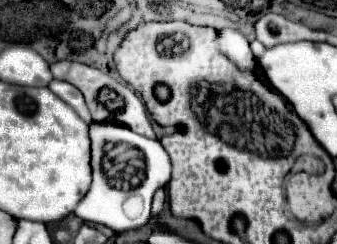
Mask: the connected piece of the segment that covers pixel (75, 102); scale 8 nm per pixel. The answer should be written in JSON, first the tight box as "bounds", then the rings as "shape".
{"bounds":[49,80,91,122],"shape":[[[53,80],[53,82],[49,84],[49,90],[51,90],[53,94],[57,94],[63,102],[67,102],[85,122],[91,122],[91,114],[89,114],[89,110],[87,110],[87,104],[85,104],[81,92],[79,92],[73,84],[67,84],[67,82],[61,82],[61,80]]]}

